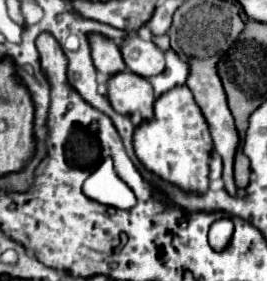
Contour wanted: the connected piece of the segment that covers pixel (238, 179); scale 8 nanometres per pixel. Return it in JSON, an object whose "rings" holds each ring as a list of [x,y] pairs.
{"rings":[[[237,151],[235,155],[235,185],[237,187],[247,187],[249,185],[249,175],[251,175],[251,169],[249,169],[249,159]]]}

